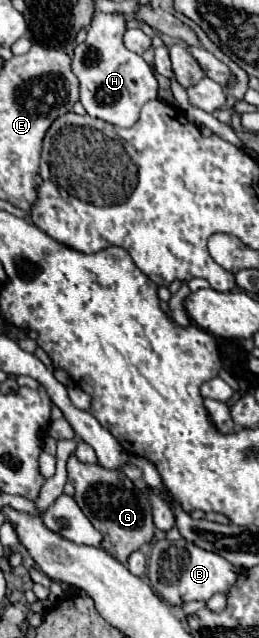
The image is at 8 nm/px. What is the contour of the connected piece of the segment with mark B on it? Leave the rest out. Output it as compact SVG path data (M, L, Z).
M183 538L175 544L175 540L159 540L151 548L149 558L149 582L159 598L173 606L181 606L191 600L209 600L213 594L227 592L237 580L237 570L233 564L223 560L219 554L201 550L193 544L187 544Z

